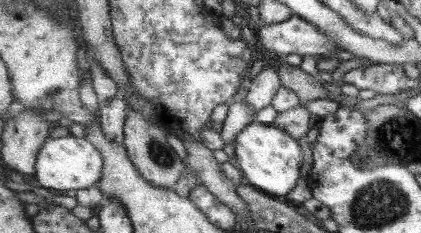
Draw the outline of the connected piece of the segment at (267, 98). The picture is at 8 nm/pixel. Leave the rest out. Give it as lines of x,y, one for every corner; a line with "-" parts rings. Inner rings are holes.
267,63
263,69
254,77
250,84
250,89
244,101
256,111
261,111
272,105
274,97
283,87
280,73

